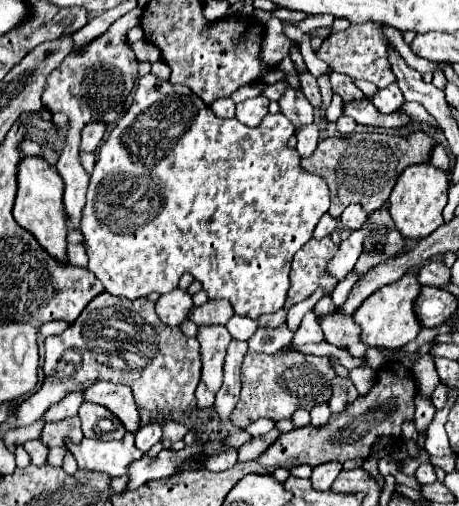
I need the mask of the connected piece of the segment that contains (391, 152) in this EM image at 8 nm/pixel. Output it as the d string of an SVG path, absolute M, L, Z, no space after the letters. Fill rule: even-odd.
M368 131L352 133L352 135L336 135L336 137L322 139L314 155L302 159L302 167L326 179L332 195L332 205L328 213L338 219L344 207L350 203L360 203L368 213L386 205L398 175L408 165L428 161L428 153L432 151L434 145L436 141L422 131L412 131L408 135L368 133Z

